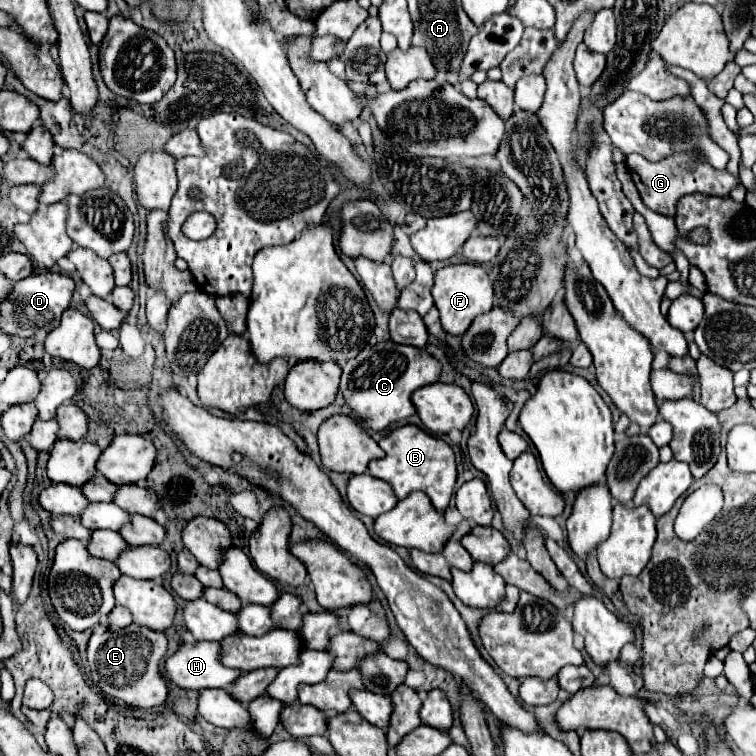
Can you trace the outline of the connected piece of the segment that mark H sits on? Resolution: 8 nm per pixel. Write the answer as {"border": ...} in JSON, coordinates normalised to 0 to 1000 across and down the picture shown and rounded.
{"border":[[[290,849],[239,852],[237,860],[218,876],[218,894],[245,913],[298,913],[316,892],[316,886],[298,884],[292,878]]]}

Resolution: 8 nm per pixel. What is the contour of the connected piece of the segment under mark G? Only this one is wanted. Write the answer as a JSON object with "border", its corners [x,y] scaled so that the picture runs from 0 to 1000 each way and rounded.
{"border":[[[890,201],[888,206],[882,206],[872,214],[861,214],[845,204],[832,204],[829,222],[832,222],[832,230],[835,230],[853,272],[877,283],[877,286],[893,286],[893,267],[901,259],[927,254],[935,259],[962,262],[964,254],[978,243],[978,235],[970,233],[962,222],[946,225],[935,214],[925,212],[925,201]]]}

